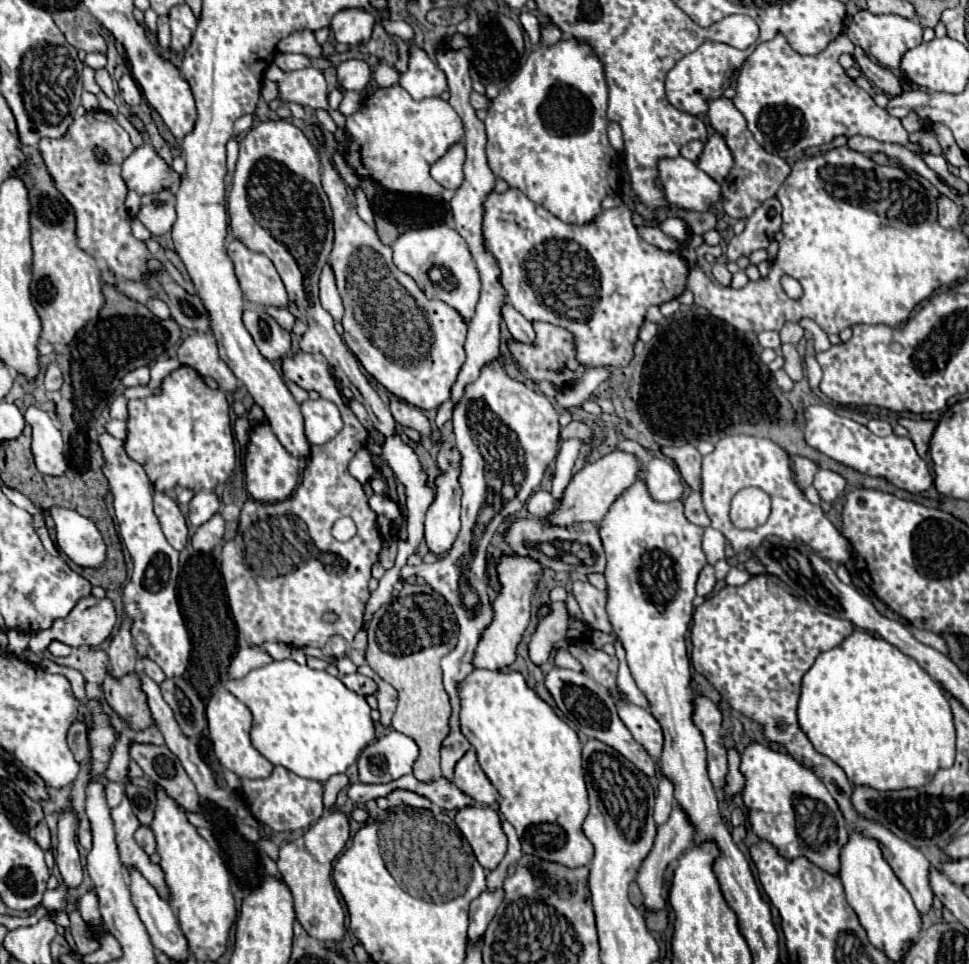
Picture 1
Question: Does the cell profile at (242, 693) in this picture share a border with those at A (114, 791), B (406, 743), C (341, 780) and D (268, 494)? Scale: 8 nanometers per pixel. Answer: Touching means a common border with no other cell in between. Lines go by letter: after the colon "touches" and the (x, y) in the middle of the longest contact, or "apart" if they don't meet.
A: apart
B: touches (364, 747)
C: touches (333, 775)
D: apart

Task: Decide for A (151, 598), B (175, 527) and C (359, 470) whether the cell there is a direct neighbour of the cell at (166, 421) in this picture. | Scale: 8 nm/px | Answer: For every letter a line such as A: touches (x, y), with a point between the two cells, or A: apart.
A: touches (138, 463)
B: touches (161, 490)
C: apart

